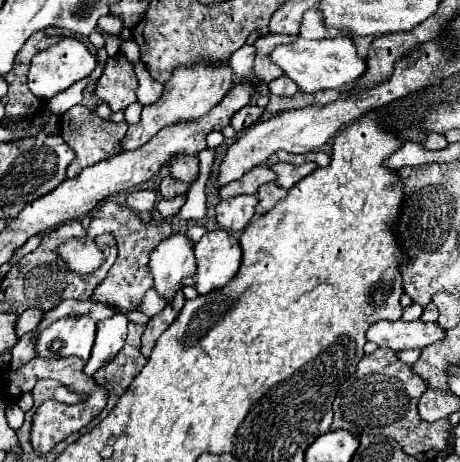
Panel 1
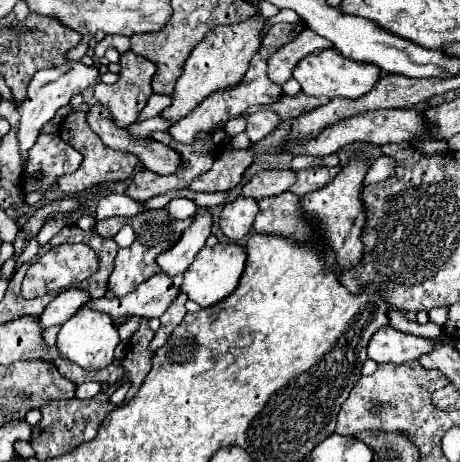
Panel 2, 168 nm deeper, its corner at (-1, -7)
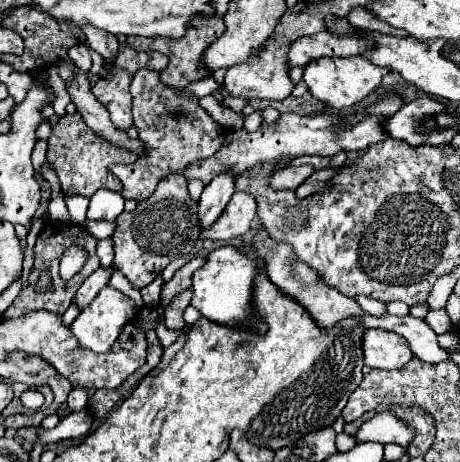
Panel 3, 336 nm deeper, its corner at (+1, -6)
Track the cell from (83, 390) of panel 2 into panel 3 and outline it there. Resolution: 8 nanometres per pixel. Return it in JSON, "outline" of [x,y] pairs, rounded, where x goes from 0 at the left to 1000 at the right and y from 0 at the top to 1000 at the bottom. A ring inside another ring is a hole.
{"outline":[[[157,842],[148,855],[148,877],[157,890],[178,890],[191,877],[191,855],[183,842]]]}

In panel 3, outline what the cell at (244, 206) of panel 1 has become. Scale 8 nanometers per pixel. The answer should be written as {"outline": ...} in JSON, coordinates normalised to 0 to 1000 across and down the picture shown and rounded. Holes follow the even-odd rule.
{"outline":[[[513,413],[470,483],[439,504],[439,517],[509,517],[530,509],[557,474],[557,435],[539,418]]]}

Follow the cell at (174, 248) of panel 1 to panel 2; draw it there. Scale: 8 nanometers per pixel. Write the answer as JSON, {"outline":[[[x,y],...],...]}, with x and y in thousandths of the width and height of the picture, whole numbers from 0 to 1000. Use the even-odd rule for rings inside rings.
{"outline":[[[435,459],[417,489],[391,511],[387,528],[378,528],[378,537],[370,537],[365,545],[352,545],[352,554],[343,554],[343,576],[352,580],[352,589],[370,602],[400,593],[400,584],[422,567],[426,550],[435,545],[435,537],[448,528],[448,515],[457,511],[457,489],[461,489],[461,468],[457,459]]]}

